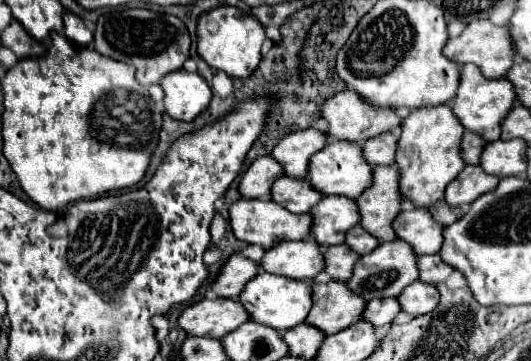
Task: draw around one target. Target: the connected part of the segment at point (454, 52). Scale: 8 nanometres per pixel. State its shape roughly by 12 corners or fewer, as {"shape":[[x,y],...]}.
{"shape":[[469,23],[447,41],[455,63],[475,63],[487,79],[515,61],[507,27]]}

